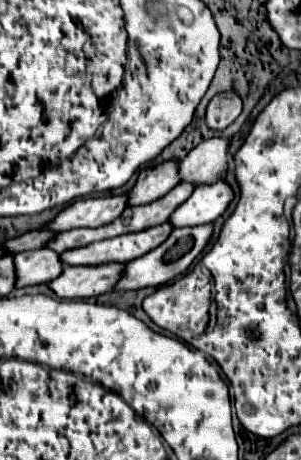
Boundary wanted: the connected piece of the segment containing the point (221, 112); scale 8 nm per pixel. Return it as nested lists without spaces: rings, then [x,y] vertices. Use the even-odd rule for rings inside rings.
[[[222,91],[212,97],[206,109],[206,123],[210,129],[226,129],[242,111],[242,99],[236,91]]]

